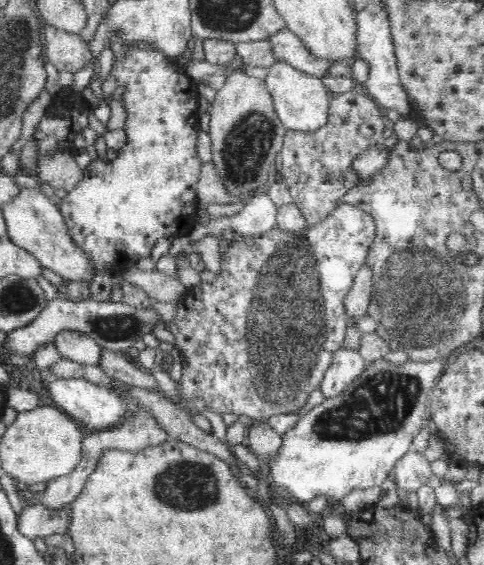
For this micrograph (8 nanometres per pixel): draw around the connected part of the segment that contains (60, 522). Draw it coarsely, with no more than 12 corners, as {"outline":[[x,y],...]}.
{"outline":[[74,501],[23,508],[19,530],[32,539],[66,535]]}

